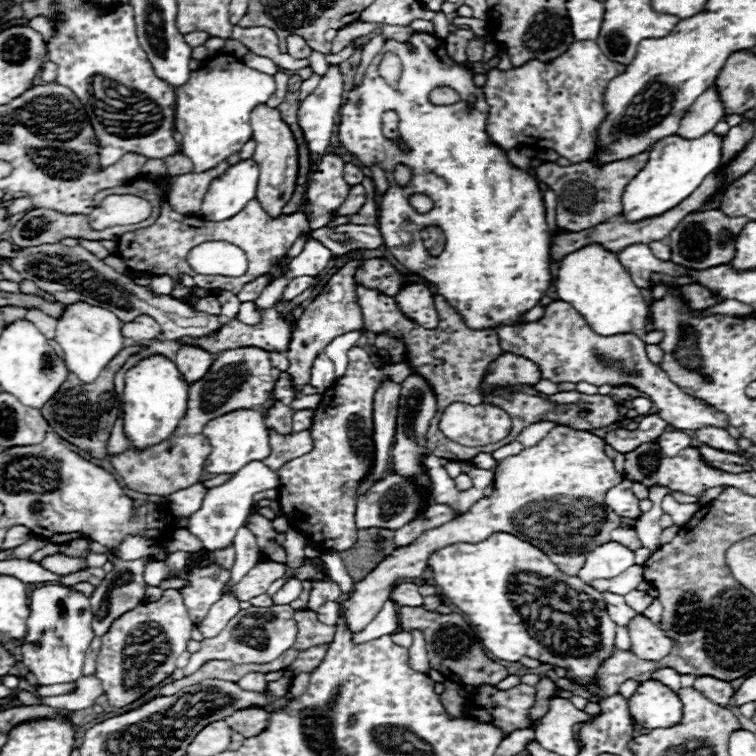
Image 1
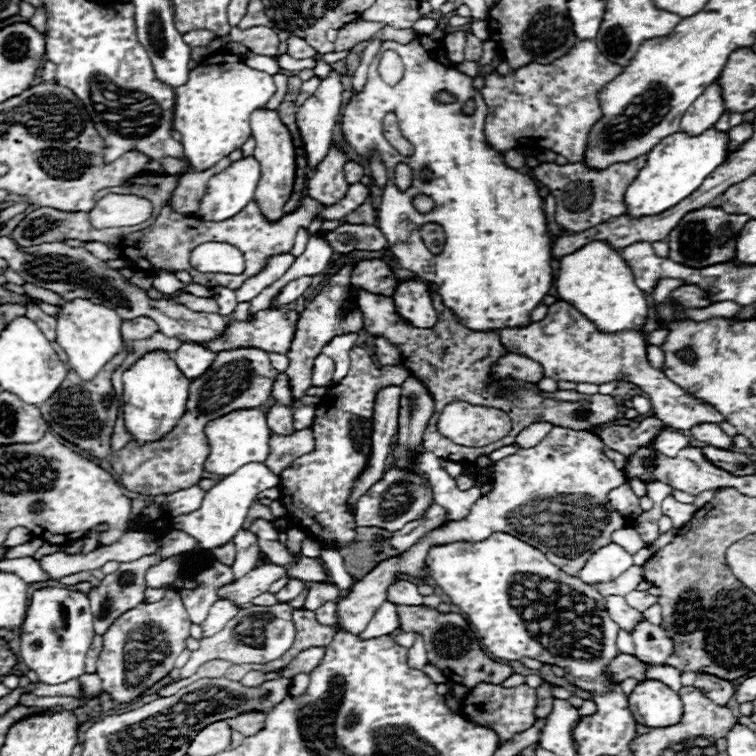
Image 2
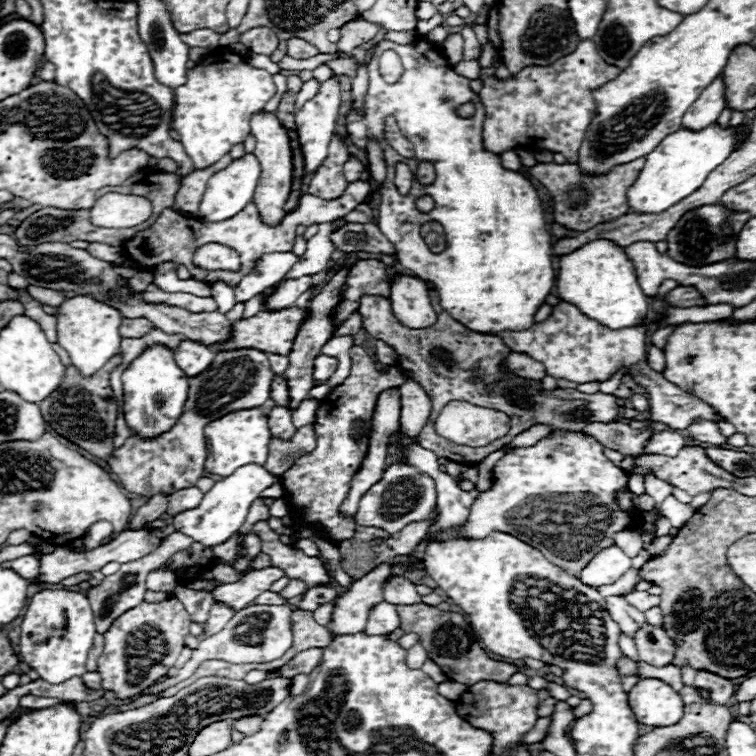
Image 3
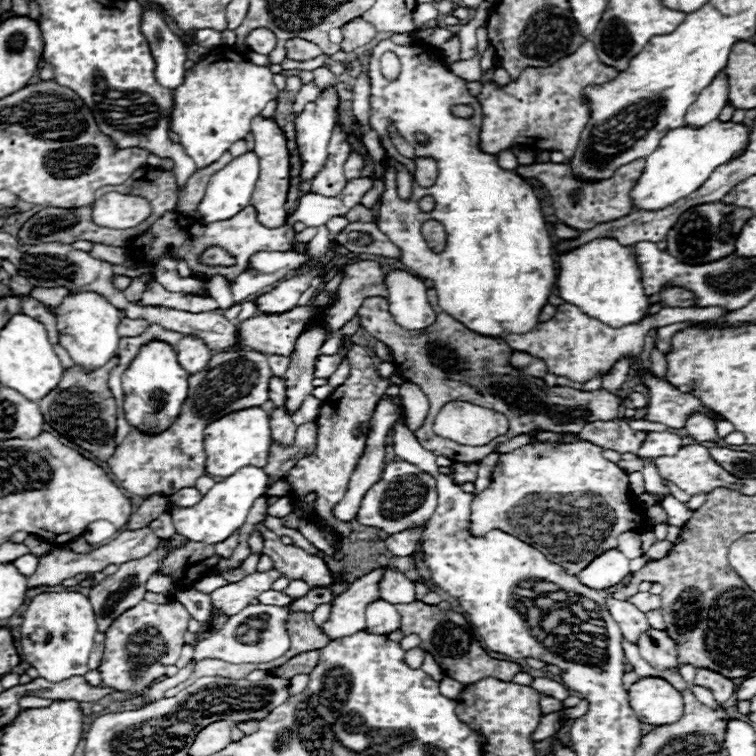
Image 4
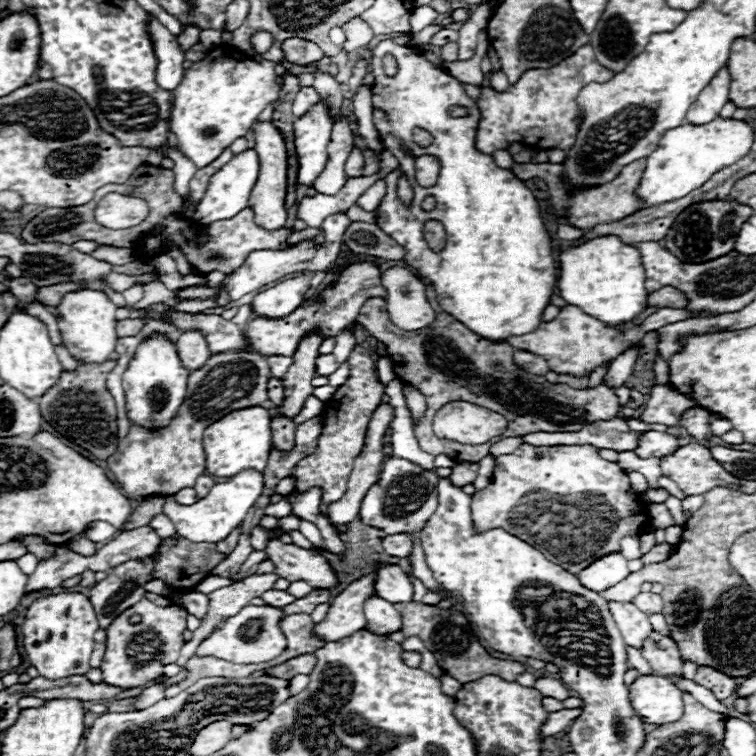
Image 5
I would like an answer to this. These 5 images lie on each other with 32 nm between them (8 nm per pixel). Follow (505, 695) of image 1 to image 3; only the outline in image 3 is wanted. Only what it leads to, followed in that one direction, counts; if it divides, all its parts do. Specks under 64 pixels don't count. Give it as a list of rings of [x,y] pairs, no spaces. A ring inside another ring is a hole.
[[[478,682],[476,686],[470,686],[460,696],[456,712],[472,726],[492,732],[494,734],[492,754],[498,754],[506,746],[516,744],[518,738],[536,724],[538,720],[536,708],[538,708],[538,694],[530,686],[506,686],[498,682]]]

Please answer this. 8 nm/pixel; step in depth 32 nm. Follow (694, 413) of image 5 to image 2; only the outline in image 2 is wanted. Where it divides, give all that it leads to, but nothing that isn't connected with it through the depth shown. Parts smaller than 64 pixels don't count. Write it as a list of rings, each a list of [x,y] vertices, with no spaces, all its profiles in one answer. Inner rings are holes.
[[[696,426],[696,430],[692,430],[692,436],[714,448],[722,448],[722,450],[734,448],[732,438],[720,426]]]

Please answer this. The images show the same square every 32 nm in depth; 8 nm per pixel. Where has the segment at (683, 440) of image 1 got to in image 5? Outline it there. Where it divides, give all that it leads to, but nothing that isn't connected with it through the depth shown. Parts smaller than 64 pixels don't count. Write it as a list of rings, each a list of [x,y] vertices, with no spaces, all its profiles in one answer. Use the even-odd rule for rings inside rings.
[[[644,432],[640,446],[636,450],[636,456],[640,458],[652,458],[652,456],[670,456],[680,448],[678,436],[668,432]]]

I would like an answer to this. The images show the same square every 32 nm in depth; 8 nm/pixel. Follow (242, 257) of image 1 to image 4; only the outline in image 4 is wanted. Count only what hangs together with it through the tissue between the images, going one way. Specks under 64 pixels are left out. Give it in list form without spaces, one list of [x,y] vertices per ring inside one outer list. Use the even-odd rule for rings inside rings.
[[[210,247],[202,252],[199,261],[209,266],[234,266],[236,258],[219,247]]]

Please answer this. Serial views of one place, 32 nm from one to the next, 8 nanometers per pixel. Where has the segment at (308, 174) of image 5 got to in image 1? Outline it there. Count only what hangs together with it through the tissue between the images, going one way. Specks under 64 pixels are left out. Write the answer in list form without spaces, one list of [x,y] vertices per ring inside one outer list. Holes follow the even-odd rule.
[[[330,64],[318,88],[310,96],[306,96],[300,104],[298,122],[308,140],[312,160],[316,160],[318,154],[322,154],[330,144],[330,136],[342,106],[342,92],[344,92],[342,70],[338,64]]]

